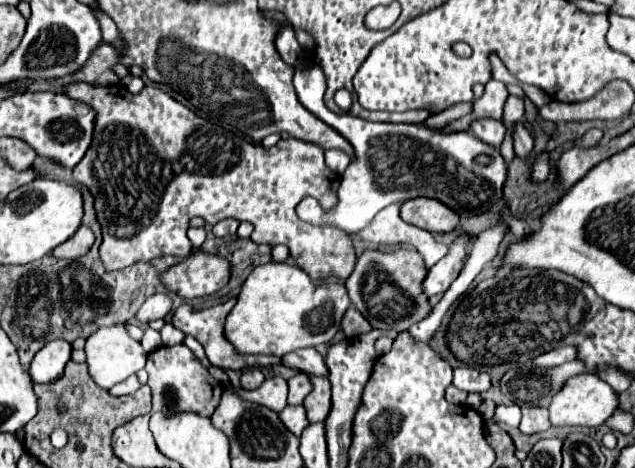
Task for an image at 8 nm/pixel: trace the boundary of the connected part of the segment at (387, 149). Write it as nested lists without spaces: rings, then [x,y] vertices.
[[[312,63],[298,65],[292,83],[300,103],[320,121],[344,135],[356,151],[356,161],[352,161],[341,175],[338,203],[332,209],[322,209],[313,197],[304,197],[296,207],[296,215],[302,221],[310,225],[332,225],[346,233],[356,233],[364,229],[380,209],[396,201],[406,201],[400,209],[406,223],[432,233],[450,233],[458,227],[464,211],[480,213],[492,203],[502,201],[506,163],[498,149],[482,143],[472,133],[458,131],[442,135],[438,129],[426,129],[422,125],[372,123],[350,115],[336,115],[322,101],[326,77],[322,69]]]

